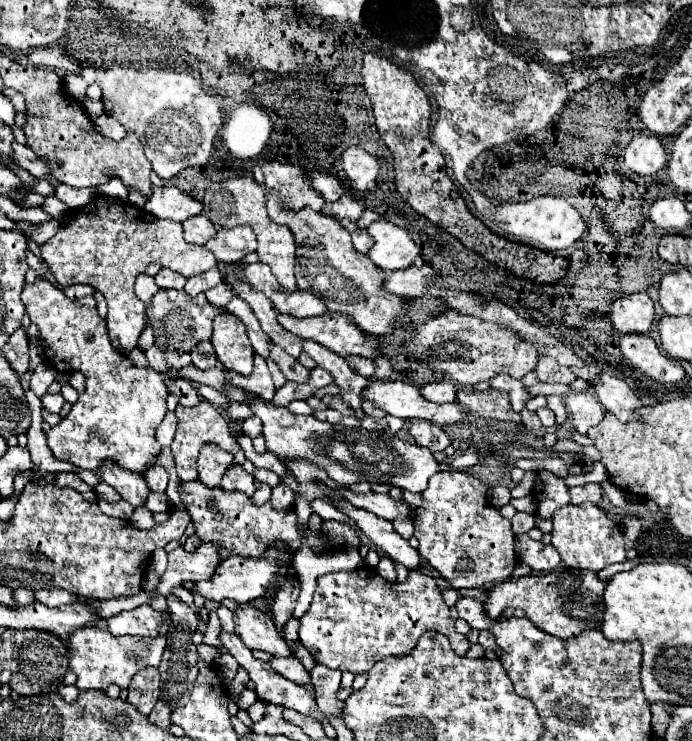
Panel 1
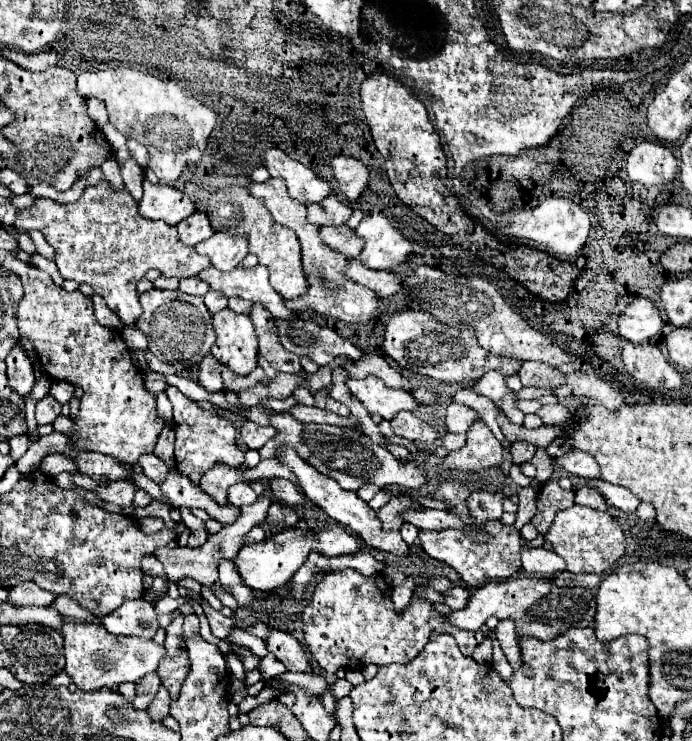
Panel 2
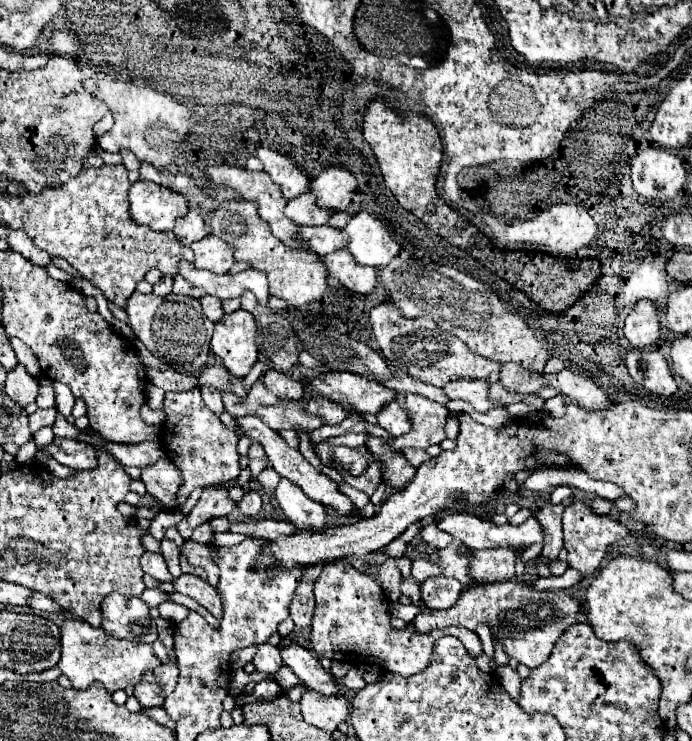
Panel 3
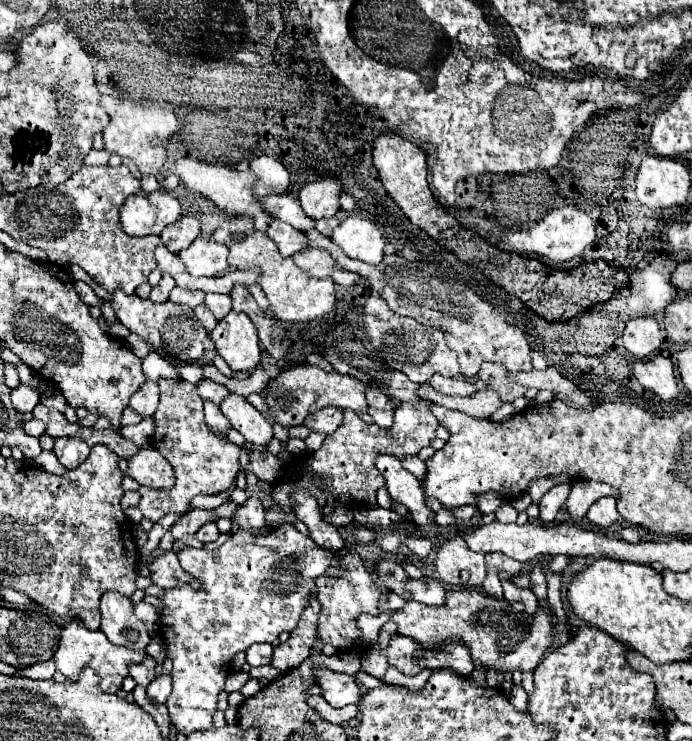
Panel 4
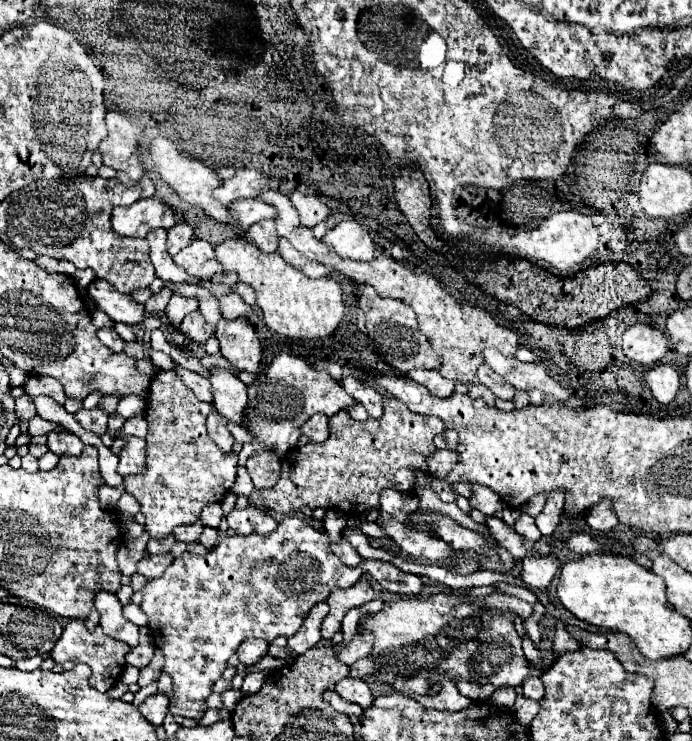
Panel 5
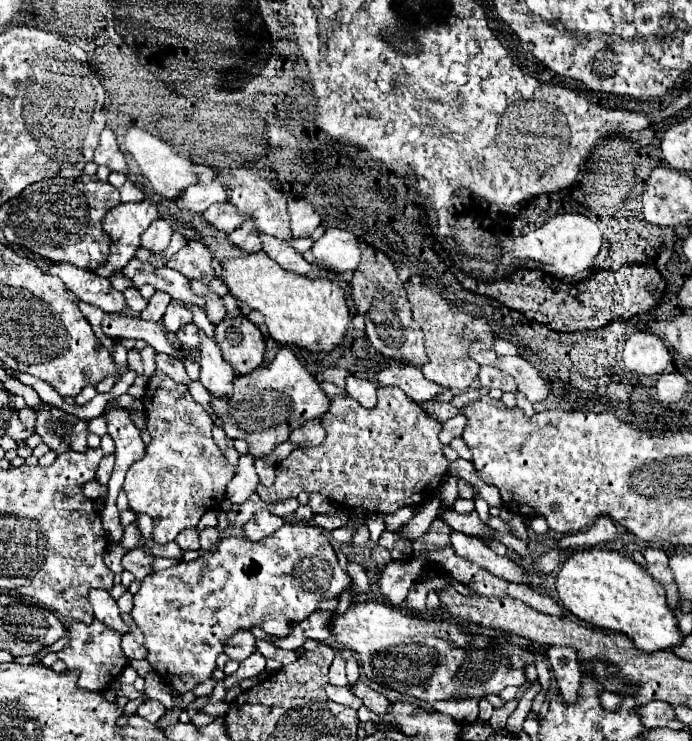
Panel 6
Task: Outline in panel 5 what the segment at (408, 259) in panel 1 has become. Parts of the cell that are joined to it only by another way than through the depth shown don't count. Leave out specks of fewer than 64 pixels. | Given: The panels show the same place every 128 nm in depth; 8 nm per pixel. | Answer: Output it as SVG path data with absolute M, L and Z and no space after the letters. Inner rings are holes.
M342 220L336 224L326 232L324 242L344 258L372 260L376 256L372 236L368 236L368 230L364 230L356 220Z

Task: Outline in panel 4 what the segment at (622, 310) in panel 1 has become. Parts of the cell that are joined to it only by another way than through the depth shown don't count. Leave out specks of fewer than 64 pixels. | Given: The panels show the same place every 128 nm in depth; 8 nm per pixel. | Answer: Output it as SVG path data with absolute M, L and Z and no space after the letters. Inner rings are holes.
M652 316L632 318L624 330L624 346L632 350L636 358L646 358L654 354L662 344L662 332Z

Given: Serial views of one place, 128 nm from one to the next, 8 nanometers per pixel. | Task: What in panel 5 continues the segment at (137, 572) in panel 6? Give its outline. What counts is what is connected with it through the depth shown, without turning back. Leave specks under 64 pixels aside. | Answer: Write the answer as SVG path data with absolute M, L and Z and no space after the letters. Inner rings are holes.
M152 554L148 558L142 558L138 562L138 574L144 574L146 578L160 578L172 560L172 554Z

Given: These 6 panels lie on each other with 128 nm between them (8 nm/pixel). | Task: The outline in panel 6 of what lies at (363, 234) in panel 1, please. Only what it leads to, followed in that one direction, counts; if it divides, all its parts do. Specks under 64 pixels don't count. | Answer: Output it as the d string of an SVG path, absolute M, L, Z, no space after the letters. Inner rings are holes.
M252 220L244 222L240 228L236 228L234 232L230 232L228 238L242 252L258 252L262 248L262 244L260 244L260 230L256 228L256 224L252 224Z

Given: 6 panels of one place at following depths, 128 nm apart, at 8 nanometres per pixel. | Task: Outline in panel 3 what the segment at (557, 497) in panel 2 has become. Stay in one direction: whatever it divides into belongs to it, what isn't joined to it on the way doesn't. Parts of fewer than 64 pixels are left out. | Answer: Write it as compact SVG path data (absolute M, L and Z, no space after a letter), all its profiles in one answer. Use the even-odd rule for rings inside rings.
M572 498L560 504L552 504L550 500L546 500L544 506L536 510L536 520L544 528L544 550L540 554L540 560L536 562L540 576L550 576L548 560L558 558L558 552L562 550L562 512L570 502Z

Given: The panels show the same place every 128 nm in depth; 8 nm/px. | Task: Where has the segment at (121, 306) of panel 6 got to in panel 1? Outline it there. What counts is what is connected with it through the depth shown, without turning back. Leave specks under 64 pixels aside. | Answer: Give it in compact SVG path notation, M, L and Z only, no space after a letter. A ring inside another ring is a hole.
M160 290L152 298L152 306L146 308L146 326L154 328L156 346L162 350L176 350L176 352L190 352L198 342L208 340L212 336L212 320L218 314L226 314L228 310L222 306L214 306L206 300L204 294L188 296L182 290Z

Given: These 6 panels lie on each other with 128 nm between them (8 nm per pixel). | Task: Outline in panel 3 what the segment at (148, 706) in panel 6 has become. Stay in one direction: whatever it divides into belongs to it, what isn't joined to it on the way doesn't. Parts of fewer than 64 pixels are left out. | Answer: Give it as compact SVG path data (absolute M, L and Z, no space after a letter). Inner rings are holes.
M170 656L170 660L166 664L160 664L156 670L154 670L154 676L158 678L160 686L164 688L164 694L172 694L172 690L176 688L176 682L178 682L178 666L176 666L176 658Z

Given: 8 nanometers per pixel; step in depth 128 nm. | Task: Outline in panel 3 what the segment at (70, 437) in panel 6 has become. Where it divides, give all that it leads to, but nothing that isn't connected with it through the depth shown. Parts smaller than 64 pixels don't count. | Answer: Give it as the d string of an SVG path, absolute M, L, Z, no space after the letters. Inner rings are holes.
M54 436L52 444L42 448L40 452L44 452L50 458L54 458L56 462L72 468L72 470L88 470L88 468L96 468L96 448L92 444L80 442L80 440L64 440Z

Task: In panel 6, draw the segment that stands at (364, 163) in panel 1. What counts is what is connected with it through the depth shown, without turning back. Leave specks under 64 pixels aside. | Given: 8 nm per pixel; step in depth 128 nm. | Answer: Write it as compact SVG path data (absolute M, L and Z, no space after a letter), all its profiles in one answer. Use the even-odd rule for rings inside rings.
M294 198L288 202L290 228L294 238L306 238L320 226L320 214L306 198Z

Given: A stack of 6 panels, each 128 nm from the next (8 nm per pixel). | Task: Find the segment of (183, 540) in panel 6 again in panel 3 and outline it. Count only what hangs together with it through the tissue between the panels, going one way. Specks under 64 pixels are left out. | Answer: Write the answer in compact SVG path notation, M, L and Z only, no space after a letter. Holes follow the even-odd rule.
M206 486L196 508L178 524L178 532L184 540L188 540L196 526L208 522L212 516L228 516L234 508L236 504L230 500L224 486Z

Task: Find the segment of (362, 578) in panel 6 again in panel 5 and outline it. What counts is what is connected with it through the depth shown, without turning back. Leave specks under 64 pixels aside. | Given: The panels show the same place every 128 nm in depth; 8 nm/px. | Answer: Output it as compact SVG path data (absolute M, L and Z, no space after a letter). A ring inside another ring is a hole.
M338 540L338 542L330 542L332 544L332 552L348 566L358 566L362 562L362 558L358 556L358 552L352 548L352 544L348 540Z

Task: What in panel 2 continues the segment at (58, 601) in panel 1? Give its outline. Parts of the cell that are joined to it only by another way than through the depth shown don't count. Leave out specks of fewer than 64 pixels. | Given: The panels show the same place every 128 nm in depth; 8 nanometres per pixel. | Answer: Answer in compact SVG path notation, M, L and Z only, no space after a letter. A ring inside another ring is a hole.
M22 582L18 586L12 586L10 598L8 598L8 602L16 604L16 606L50 606L54 600L56 600L56 596L52 596L46 590L40 590L32 582Z

